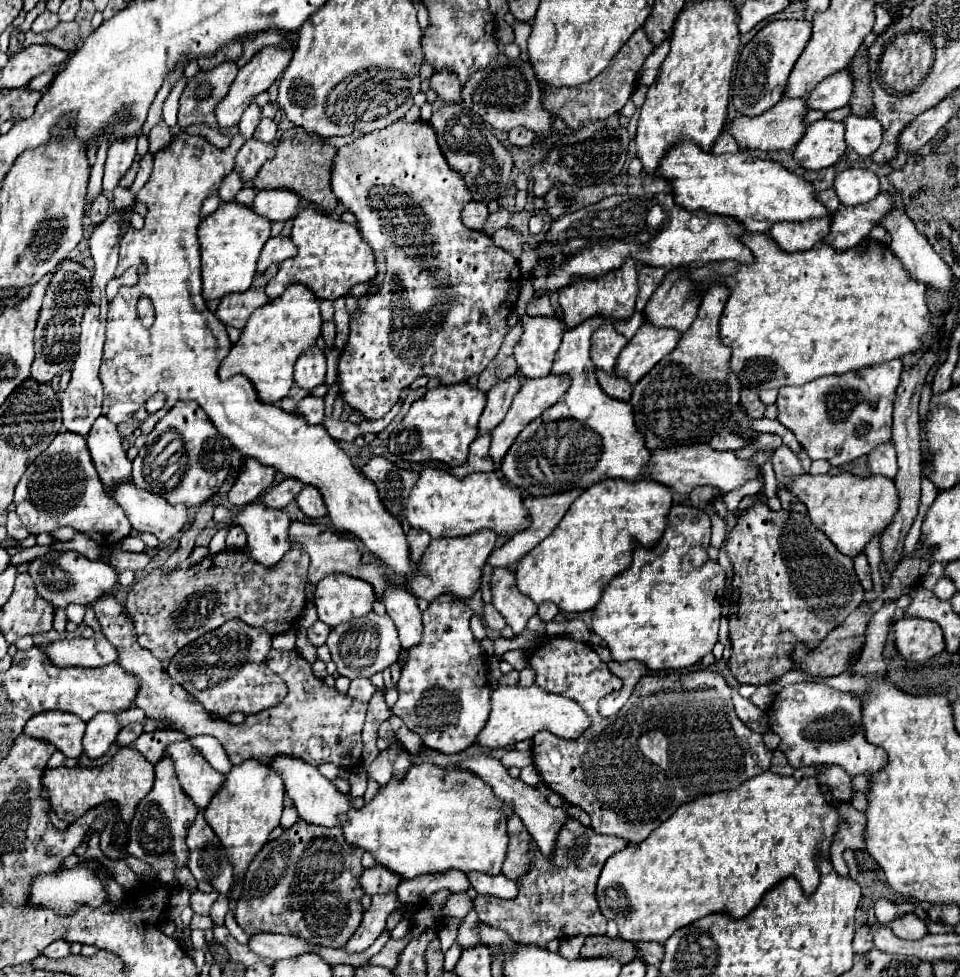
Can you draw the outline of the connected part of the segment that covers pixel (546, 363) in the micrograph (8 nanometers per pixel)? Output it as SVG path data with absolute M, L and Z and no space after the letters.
M523 315L525 333L515 349L515 361L525 377L545 377L551 373L555 351L559 349L565 325L551 317Z

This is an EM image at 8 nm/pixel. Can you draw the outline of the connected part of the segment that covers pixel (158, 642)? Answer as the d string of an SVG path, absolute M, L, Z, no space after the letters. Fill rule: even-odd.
M225 549L215 555L207 555L201 563L189 567L189 569L175 569L167 573L163 567L155 567L149 575L141 577L133 589L127 595L125 609L133 617L137 641L143 649L149 649L159 661L169 661L179 649L183 649L187 643L195 641L197 637L205 635L211 629L221 627L229 619L241 619L247 625L263 627L269 635L279 635L285 631L291 631L297 621L303 615L305 609L305 587L307 587L307 567L309 557L307 553L299 549L291 549L285 553L285 557L271 569L251 559L247 551L235 551Z

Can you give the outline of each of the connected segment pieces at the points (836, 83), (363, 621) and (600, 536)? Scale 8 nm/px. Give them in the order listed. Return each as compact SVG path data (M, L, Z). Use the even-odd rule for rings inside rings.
M841 69L835 75L825 77L807 97L807 105L811 109L833 111L843 105L849 105L853 95L853 77L849 69Z
M369 613L357 621L347 621L345 625L333 627L327 639L331 659L337 665L337 673L349 679L357 677L371 677L377 671L383 671L391 663L397 661L401 653L401 643L397 637L397 629L391 621L391 617L379 617L375 613Z
M647 477L635 483L605 479L591 485L573 501L553 533L521 559L517 589L537 605L551 601L567 613L593 609L613 575L629 567L633 539L645 547L659 541L671 503L671 491Z

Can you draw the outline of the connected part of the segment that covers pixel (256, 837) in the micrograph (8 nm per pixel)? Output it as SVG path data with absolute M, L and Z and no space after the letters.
M249 759L237 767L233 767L227 775L225 775L225 783L223 787L213 795L213 801L209 803L209 807L205 809L205 819L211 825L211 829L215 831L215 835L219 837L221 845L227 851L229 863L233 865L233 873L239 879L231 893L229 893L229 913L225 917L225 927L229 929L229 933L239 941L239 943L247 943L247 933L237 925L237 921L233 919L233 909L237 907L239 899L241 899L241 889L243 889L243 875L249 867L249 863L253 861L253 857L263 849L263 845L269 841L269 835L275 827L279 827L279 819L281 819L281 811L285 805L285 789L283 789L283 779L265 763L257 761L257 759Z

